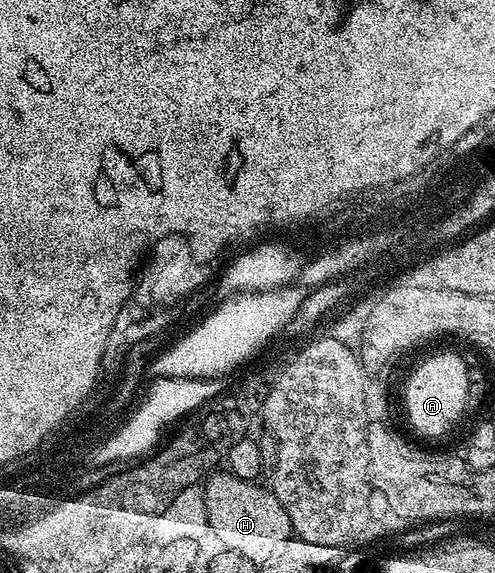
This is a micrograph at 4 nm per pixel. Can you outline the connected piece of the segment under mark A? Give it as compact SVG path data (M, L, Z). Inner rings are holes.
M440 351L437 355L425 354L411 369L410 376L412 379L402 384L402 391L408 395L408 403L402 407L403 414L425 433L425 440L432 441L446 434L463 417L464 410L469 410L470 366L452 351Z

